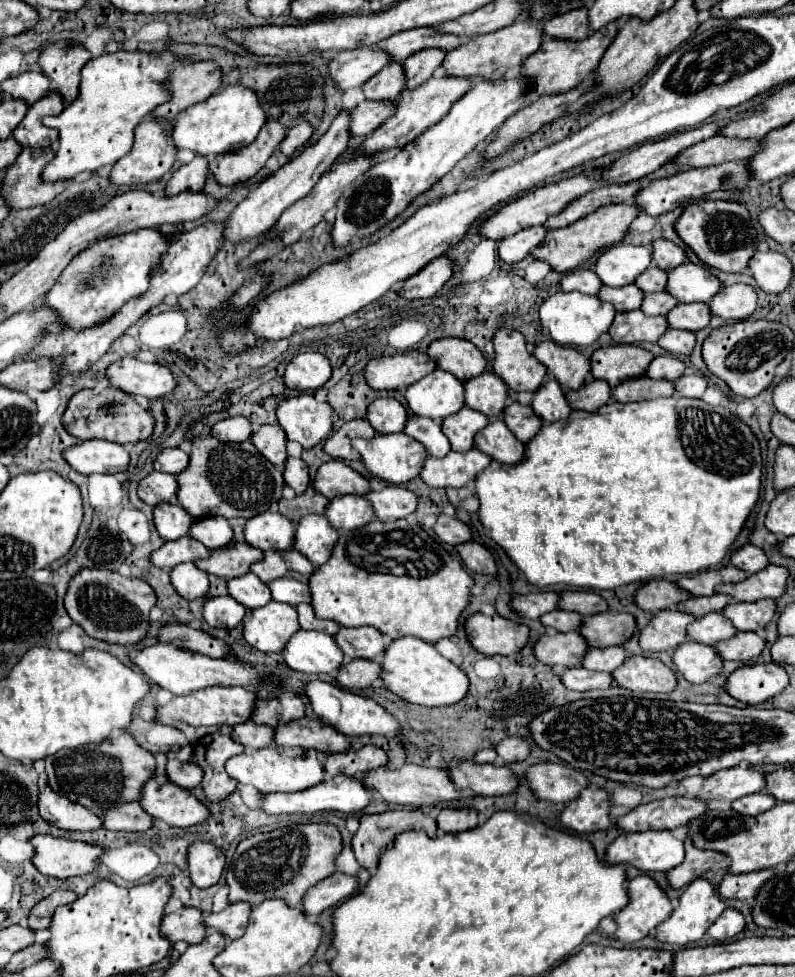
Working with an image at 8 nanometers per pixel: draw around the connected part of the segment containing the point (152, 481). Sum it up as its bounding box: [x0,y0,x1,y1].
[138,472,176,506]

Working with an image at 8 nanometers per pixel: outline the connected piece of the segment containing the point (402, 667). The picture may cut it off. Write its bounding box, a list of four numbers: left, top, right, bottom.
[380,638,468,706]

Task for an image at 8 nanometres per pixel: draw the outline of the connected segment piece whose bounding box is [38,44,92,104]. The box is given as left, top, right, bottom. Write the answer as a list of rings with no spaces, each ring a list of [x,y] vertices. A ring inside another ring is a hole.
[[[72,44],[68,48],[46,46],[38,58],[42,72],[52,80],[50,88],[60,92],[64,104],[78,98],[80,92],[80,70],[92,58],[92,54],[82,44]]]

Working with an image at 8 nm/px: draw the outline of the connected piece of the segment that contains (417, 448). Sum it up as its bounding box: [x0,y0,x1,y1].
[354,432,426,484]

